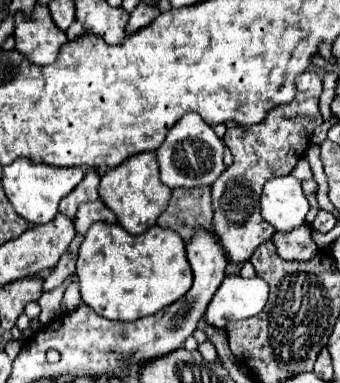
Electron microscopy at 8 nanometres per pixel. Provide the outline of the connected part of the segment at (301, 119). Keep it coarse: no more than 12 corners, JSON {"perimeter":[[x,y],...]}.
{"perimeter":[[322,78],[292,104],[224,134],[234,162],[212,184],[214,232],[246,262],[276,232],[262,186],[292,172],[316,126]]}

